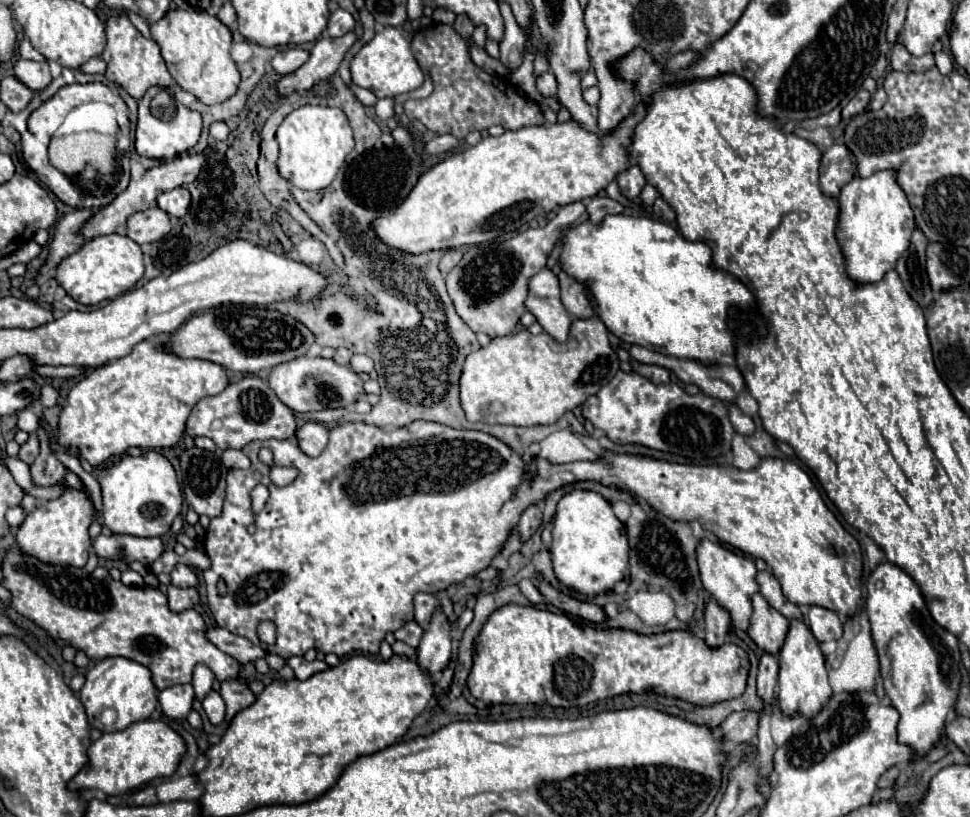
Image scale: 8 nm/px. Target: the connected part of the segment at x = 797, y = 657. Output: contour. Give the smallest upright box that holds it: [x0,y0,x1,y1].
[777,619,831,717]

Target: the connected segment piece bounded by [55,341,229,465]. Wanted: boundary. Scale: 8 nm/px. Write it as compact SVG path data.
M141 341L129 355L93 369L69 391L67 403L59 413L55 441L65 449L75 449L79 459L87 459L91 465L101 465L111 457L125 457L129 447L173 447L181 439L185 421L195 403L207 395L221 393L227 383L227 371L217 363L201 359L179 359L177 355L161 351L153 341Z

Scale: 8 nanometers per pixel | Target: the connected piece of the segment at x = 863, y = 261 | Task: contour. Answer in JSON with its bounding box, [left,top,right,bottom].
[837,171,915,283]

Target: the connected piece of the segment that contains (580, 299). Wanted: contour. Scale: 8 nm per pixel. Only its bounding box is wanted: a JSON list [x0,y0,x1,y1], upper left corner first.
[559,271,595,317]

